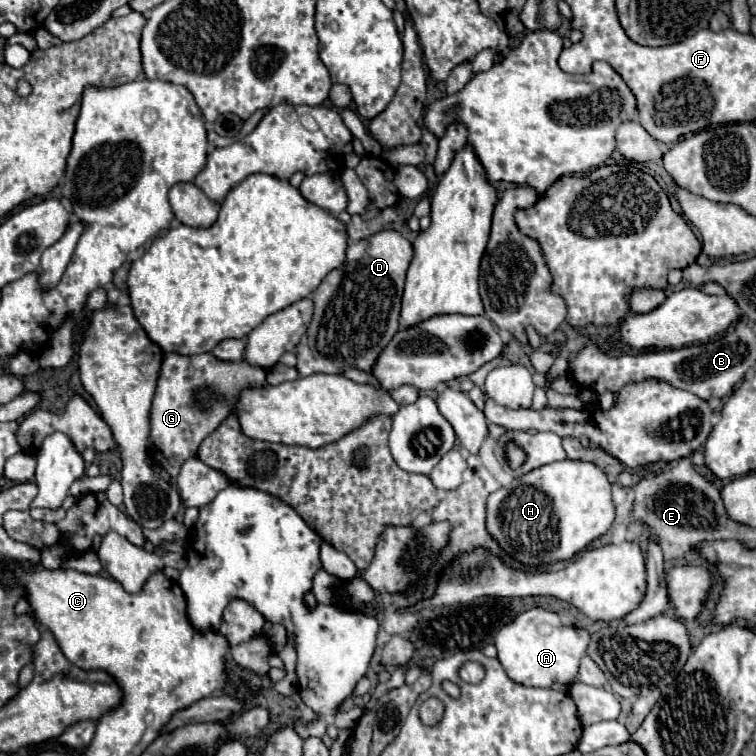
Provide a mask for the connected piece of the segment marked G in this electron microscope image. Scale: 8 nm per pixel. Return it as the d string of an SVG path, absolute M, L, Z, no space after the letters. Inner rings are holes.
M167 353L167 357L161 363L159 379L157 379L157 391L151 405L151 433L149 443L153 447L153 457L157 463L175 479L179 475L179 469L185 459L197 455L199 443L217 429L217 425L229 415L233 401L237 399L239 391L243 387L259 387L265 385L267 371L263 367L255 367L247 361L239 363L221 363L221 359L213 359L211 353L201 355L179 355L179 353ZM199 387L209 387L223 395L225 399L211 409L197 409L193 403L193 393Z

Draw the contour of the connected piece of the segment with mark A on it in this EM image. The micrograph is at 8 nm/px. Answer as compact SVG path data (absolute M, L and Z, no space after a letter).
M533 607L519 613L511 623L503 625L495 635L497 659L505 673L521 685L551 687L553 683L569 685L579 673L579 661L585 655L589 633L581 627L565 625L555 611Z

